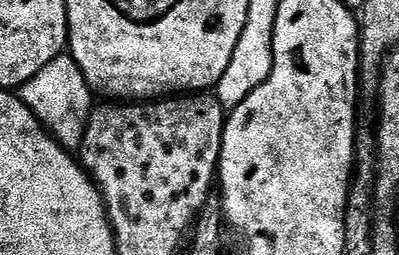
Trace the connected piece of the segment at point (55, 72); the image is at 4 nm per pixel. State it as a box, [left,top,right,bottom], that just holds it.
[18,54,94,150]

